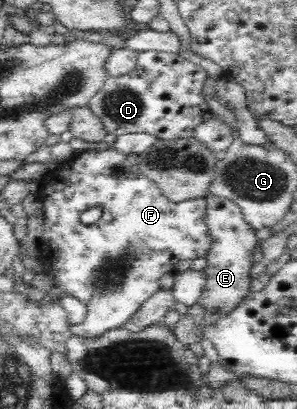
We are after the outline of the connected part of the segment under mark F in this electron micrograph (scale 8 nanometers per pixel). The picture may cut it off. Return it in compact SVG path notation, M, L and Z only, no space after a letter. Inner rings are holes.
M113 147L78 152L51 168L41 182L39 200L45 215L42 233L44 270L51 275L57 289L77 298L86 307L84 320L72 323L70 331L74 338L95 340L106 332L124 328L139 307L161 289L159 279L162 275L176 272L179 261L205 257L210 246L205 225L205 199L172 203L139 170L135 154L122 153ZM91 207L99 207L102 216L93 225L83 225L81 215Z

